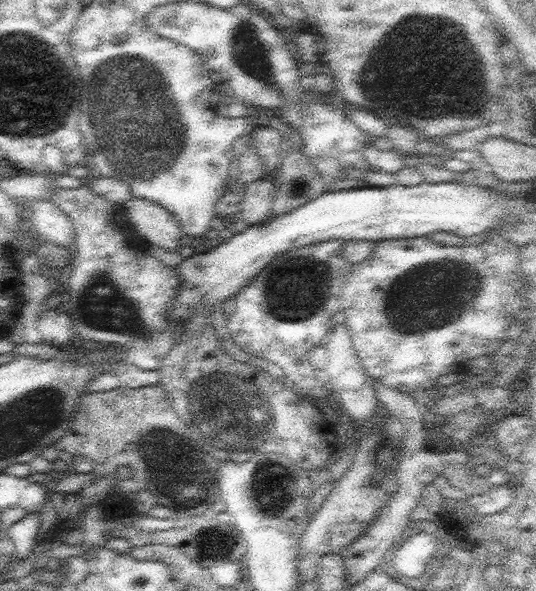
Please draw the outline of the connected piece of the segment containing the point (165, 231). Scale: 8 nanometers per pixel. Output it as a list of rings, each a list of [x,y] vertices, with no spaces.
[[[131,197],[122,205],[127,210],[126,219],[141,238],[169,252],[179,251],[179,240],[184,232],[173,213],[158,202],[145,198]]]

